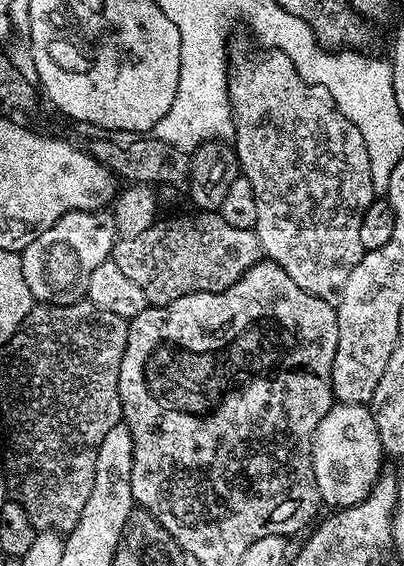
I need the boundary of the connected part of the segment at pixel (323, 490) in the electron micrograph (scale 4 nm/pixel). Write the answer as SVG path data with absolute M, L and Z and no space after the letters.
M333 404L330 411L318 423L312 440L312 462L314 463L314 479L320 492L321 502L333 510L345 509L351 505L362 503L372 493L376 480L382 476L380 460L385 460L386 454L378 439L378 427L374 423L374 415L368 405Z

